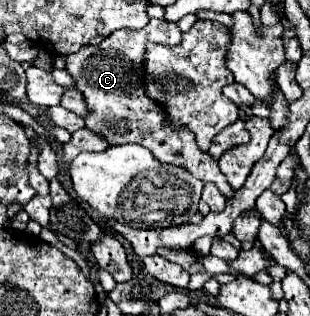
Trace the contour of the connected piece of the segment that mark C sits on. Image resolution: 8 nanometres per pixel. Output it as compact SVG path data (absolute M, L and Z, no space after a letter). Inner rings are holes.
M151 18L149 24L141 30L117 30L97 46L83 46L79 52L67 54L65 70L73 76L75 88L85 98L87 116L83 120L87 130L105 136L111 146L135 142L151 148L157 160L185 168L203 184L213 182L219 192L231 200L235 190L221 174L217 162L195 144L195 136L191 136L187 128L171 128L171 124L167 124L167 116L163 116L163 108L159 108L159 104L155 104L155 100L143 92L143 60L147 44L177 46L181 38L183 32L177 24Z

